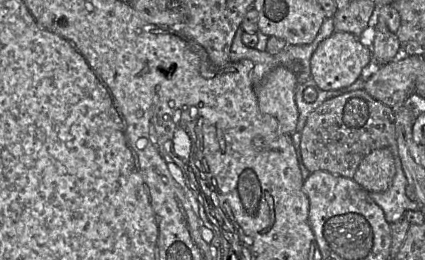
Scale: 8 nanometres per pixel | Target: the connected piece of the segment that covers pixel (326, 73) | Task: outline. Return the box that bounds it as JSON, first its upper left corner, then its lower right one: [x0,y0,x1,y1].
[311,31,372,90]

